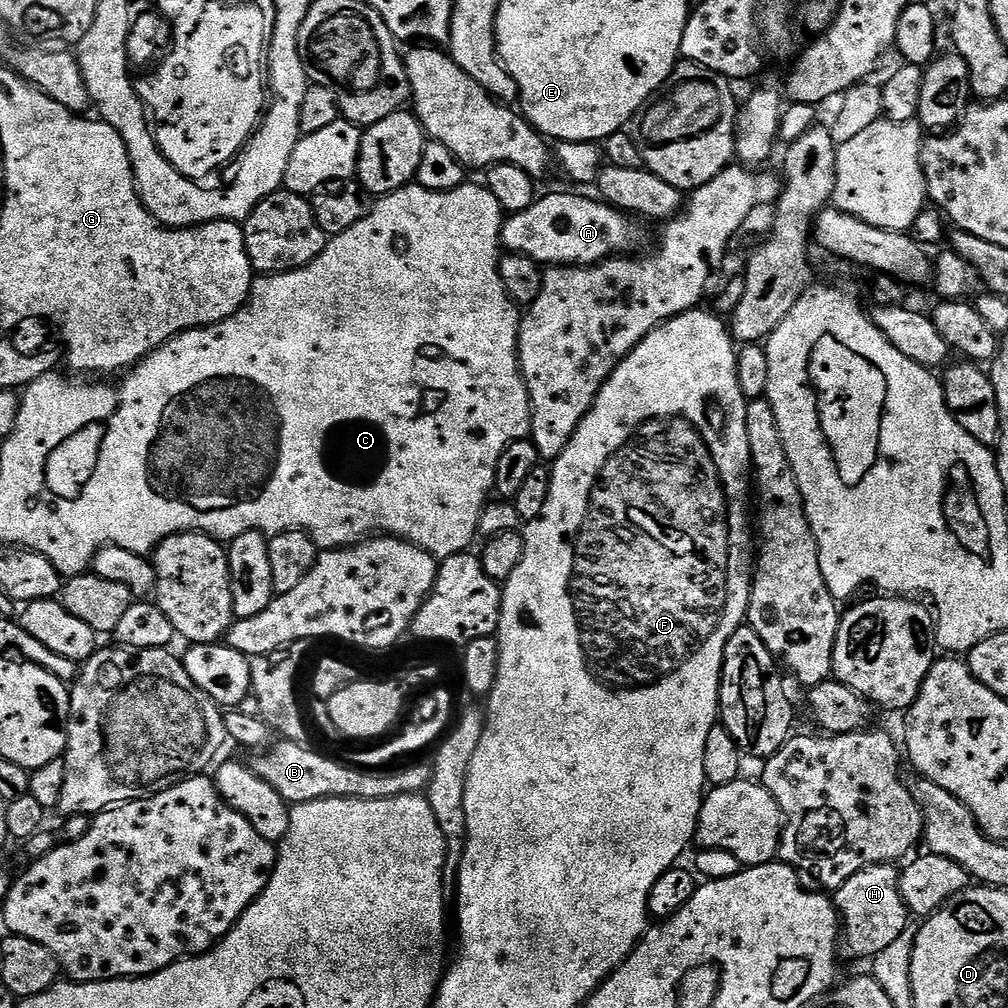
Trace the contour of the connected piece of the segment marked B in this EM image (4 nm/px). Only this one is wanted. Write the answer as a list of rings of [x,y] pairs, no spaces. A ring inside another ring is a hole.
[[[276,742],[267,750],[261,751],[256,761],[251,761],[252,771],[258,774],[278,794],[289,806],[314,802],[315,800],[389,800],[392,796],[410,796],[420,794],[428,787],[428,780],[432,777],[431,767],[427,763],[412,764],[409,768],[400,768],[393,776],[383,776],[380,770],[365,770],[363,767],[351,768],[348,764],[339,764],[336,760],[331,760],[328,756],[323,756],[320,752],[311,752],[311,747],[303,744],[290,744],[287,742]]]

